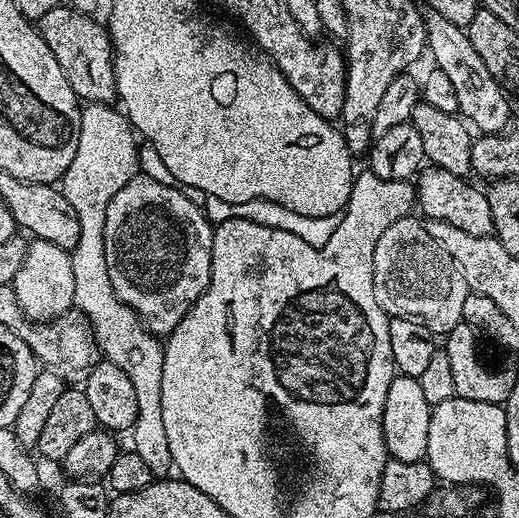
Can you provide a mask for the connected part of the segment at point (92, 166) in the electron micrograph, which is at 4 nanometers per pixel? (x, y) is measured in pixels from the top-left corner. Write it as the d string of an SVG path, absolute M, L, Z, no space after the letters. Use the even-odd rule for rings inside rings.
M88 103L79 117L81 130L77 138L77 154L73 154L73 162L69 162L69 170L65 170L61 181L63 197L69 206L73 206L81 226L81 238L77 238L77 246L70 253L74 307L90 322L102 359L125 370L129 382L133 382L133 391L137 394L137 422L129 433L130 447L141 454L152 477L163 478L173 468L169 437L165 435L165 421L161 414L164 341L151 332L139 315L121 302L121 298L117 298L113 282L109 282L109 266L105 266L105 214L113 194L140 171L139 148L135 145L137 136L126 115L110 103Z

